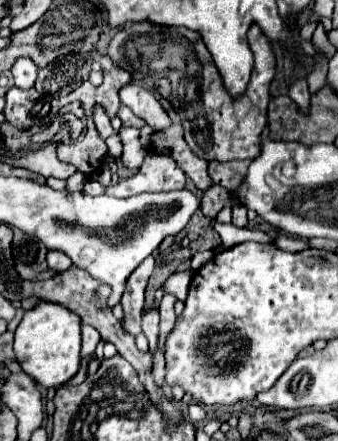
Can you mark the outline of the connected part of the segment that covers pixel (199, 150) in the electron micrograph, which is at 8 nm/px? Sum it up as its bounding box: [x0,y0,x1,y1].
[107,23,275,161]

